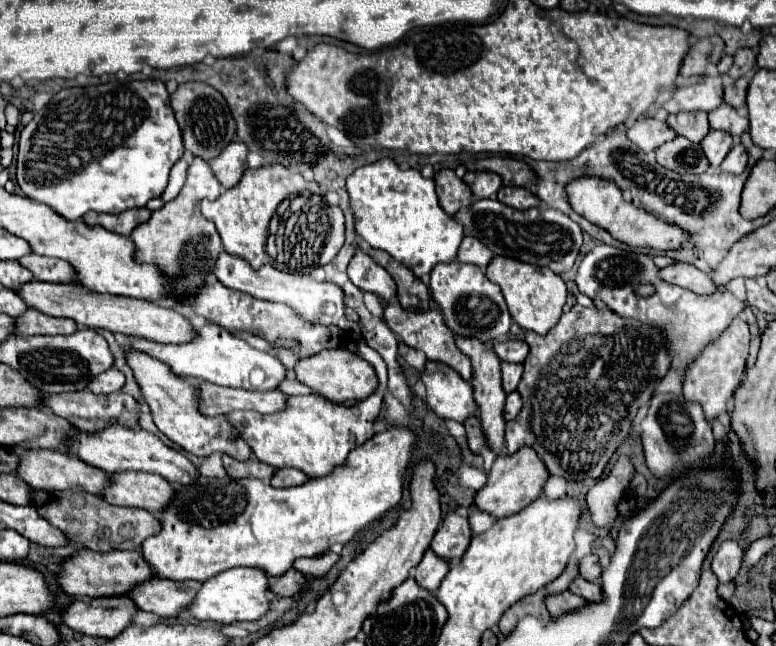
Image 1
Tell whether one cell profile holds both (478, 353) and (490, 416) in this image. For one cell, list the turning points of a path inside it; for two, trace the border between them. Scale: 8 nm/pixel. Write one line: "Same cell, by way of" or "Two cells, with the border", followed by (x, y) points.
Same cell, by way of (476, 367), (496, 396)

